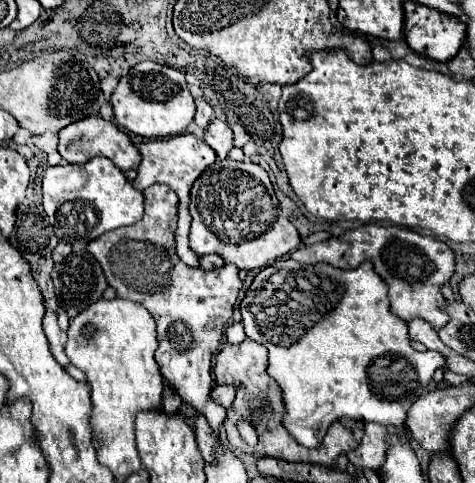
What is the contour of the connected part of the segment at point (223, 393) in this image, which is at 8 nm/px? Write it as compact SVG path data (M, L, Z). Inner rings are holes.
M215 386L211 392L213 400L217 400L223 408L229 408L235 398L235 388L233 386Z

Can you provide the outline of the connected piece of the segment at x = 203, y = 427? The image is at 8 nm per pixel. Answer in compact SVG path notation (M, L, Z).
M201 414L193 416L193 428L195 428L195 438L197 438L197 446L201 456L211 462L213 460L213 432L209 430L207 420Z

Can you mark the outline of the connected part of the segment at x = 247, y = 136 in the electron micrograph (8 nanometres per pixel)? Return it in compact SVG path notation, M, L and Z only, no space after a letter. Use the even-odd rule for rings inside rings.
M240 123L234 124L231 128L233 128L233 144L237 148L243 148L251 140L251 134Z

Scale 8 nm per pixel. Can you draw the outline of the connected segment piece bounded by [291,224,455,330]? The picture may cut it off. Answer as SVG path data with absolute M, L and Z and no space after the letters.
M363 224L345 236L329 238L315 246L301 246L291 254L293 260L299 264L317 264L325 262L333 268L353 270L361 266L365 260L373 264L375 272L381 280L389 286L389 302L391 312L405 322L413 318L421 318L431 324L435 330L443 328L449 322L449 314L445 312L445 296L441 294L441 286L449 284L453 270L455 270L455 254L453 250L431 236L417 234L409 228L399 226L377 226L377 224Z

